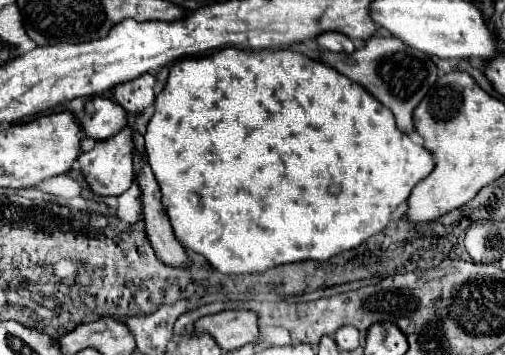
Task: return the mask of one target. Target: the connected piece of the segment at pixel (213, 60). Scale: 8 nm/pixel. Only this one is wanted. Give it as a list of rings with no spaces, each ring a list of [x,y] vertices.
[[[224,48],[206,56],[184,58],[176,62],[170,68],[164,90],[156,96],[154,102],[154,116],[150,118],[146,132],[146,154],[160,184],[162,204],[172,224],[174,236],[182,242],[184,248],[204,256],[222,274],[238,276],[266,272],[268,268],[302,260],[328,260],[342,250],[360,246],[364,240],[368,240],[372,234],[378,234],[388,224],[392,210],[404,204],[410,196],[410,190],[434,168],[432,154],[402,134],[396,128],[392,112],[376,102],[376,98],[372,98],[362,86],[344,74],[338,74],[334,68],[322,62],[314,62],[308,56],[292,50],[250,52],[240,48]]]

